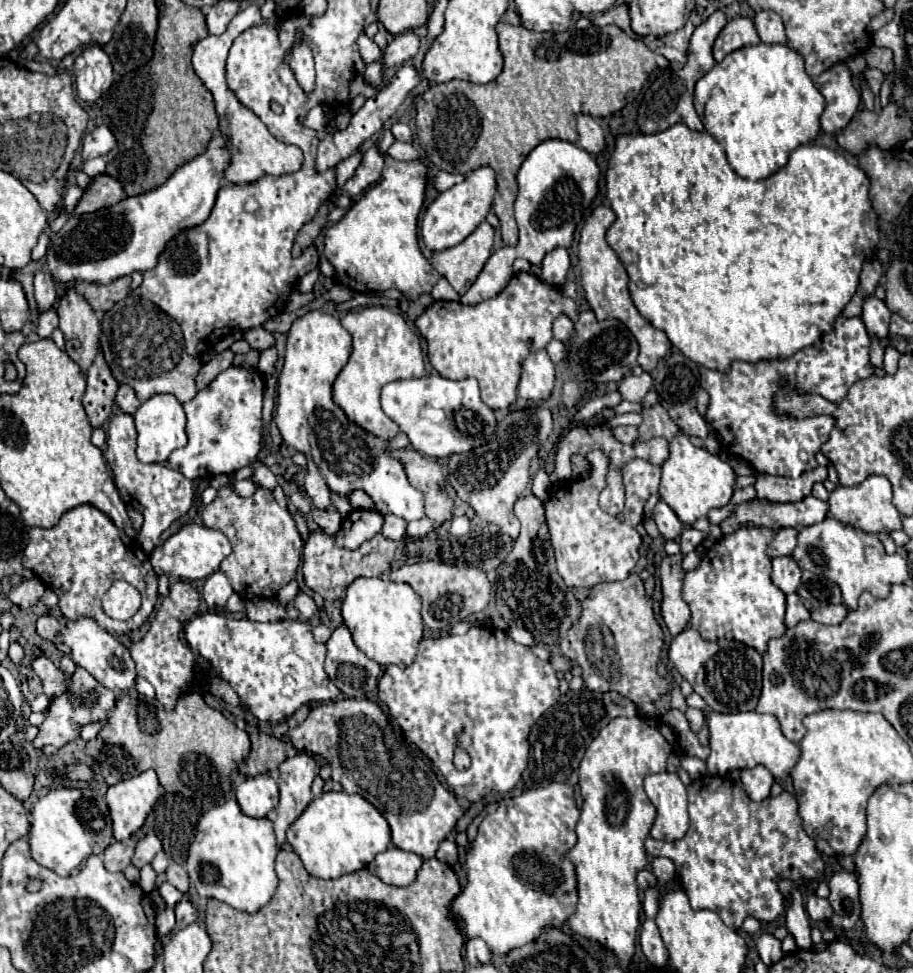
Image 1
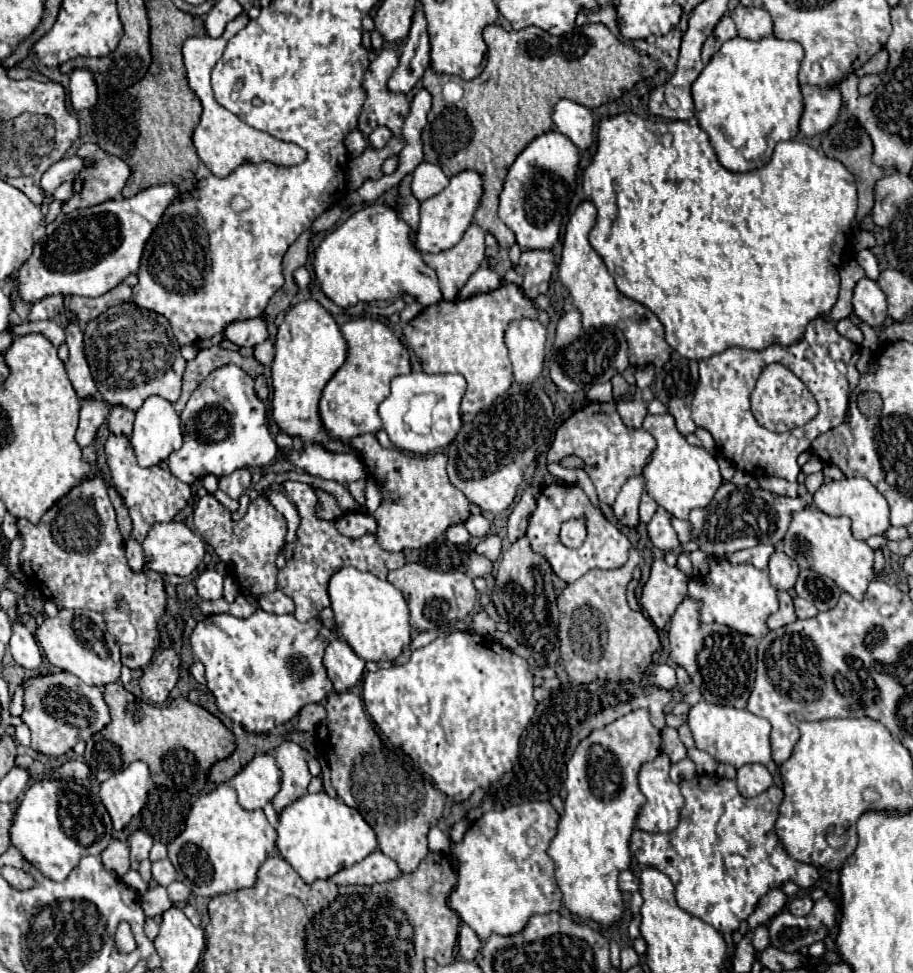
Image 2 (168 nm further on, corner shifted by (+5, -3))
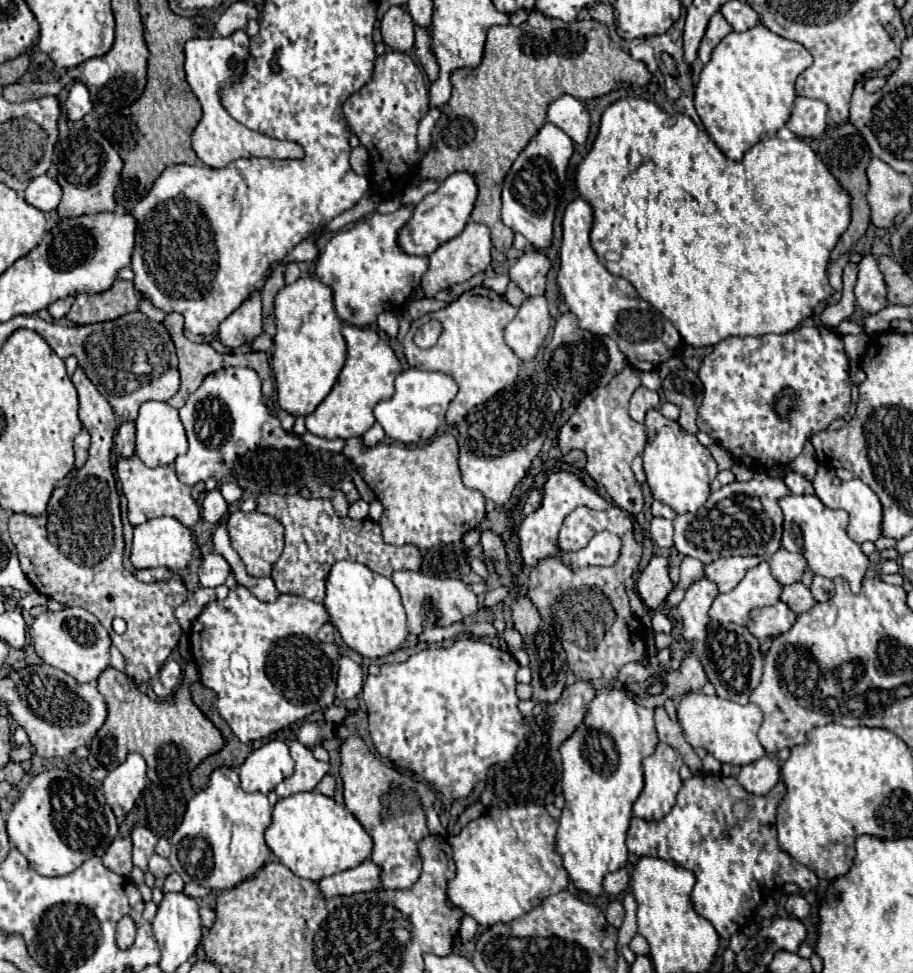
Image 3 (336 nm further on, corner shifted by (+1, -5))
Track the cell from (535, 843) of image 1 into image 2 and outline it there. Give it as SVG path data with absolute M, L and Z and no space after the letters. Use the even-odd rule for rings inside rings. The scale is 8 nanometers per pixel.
M532 801L508 807L504 811L490 811L476 819L464 833L460 843L452 843L450 853L458 859L458 885L450 893L448 903L458 913L458 917L468 923L476 935L484 941L492 933L514 935L520 933L530 915L558 911L562 905L562 893L554 877L554 861L548 857L546 849L558 831L560 815L550 803Z

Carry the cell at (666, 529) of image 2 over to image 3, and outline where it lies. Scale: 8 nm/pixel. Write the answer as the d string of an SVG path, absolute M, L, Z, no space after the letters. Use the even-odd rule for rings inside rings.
M654 517L652 523L650 523L650 535L652 535L652 541L662 547L662 549L670 549L674 543L672 543L672 533L674 533L674 527L672 527L672 521L668 519L662 519L662 517Z

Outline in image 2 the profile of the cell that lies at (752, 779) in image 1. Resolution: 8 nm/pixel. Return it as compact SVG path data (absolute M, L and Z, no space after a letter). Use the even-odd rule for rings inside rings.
M760 763L744 765L738 769L736 785L744 797L756 797L772 785L772 775L766 769L766 765L760 765Z

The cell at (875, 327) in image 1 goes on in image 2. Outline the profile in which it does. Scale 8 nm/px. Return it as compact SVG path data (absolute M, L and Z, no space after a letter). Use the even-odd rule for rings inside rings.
M862 277L862 281L858 281L858 285L854 287L852 305L854 305L854 313L872 327L884 325L888 317L886 295L878 287L878 283L872 281L870 277Z

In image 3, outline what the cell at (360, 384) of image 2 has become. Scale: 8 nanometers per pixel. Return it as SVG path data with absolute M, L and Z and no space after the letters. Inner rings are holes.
M344 325L342 335L348 345L344 369L338 375L332 391L316 407L312 415L306 417L306 429L318 437L326 439L350 439L364 435L374 423L374 405L382 399L394 395L394 379L402 373L402 363L394 355L392 347L370 327Z

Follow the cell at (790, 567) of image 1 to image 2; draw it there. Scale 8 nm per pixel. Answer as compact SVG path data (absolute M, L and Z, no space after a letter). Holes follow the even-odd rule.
M778 547L768 563L768 571L770 571L770 581L778 591L788 591L794 587L800 567L792 557L786 557L786 553Z

